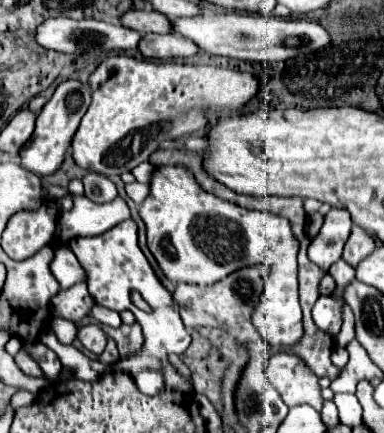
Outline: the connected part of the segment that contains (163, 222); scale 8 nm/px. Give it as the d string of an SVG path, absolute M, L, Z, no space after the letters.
M158 167L154 169L150 181L150 195L140 205L140 217L148 229L148 249L156 257L160 269L172 283L194 283L194 285L212 285L218 279L224 279L236 269L248 265L266 265L270 267L270 277L264 291L264 307L254 311L254 325L260 331L262 339L270 345L294 345L302 337L302 311L298 303L298 281L296 281L296 253L298 241L290 231L290 223L284 217L278 217L268 211L248 211L234 203L222 201L212 193L202 191L190 171L184 167Z

